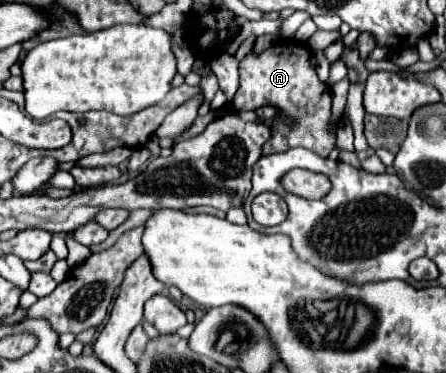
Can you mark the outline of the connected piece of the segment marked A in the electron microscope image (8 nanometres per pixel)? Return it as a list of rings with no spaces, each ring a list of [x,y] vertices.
[[[281,41],[265,49],[263,53],[247,53],[241,63],[239,63],[239,75],[241,75],[241,87],[233,99],[233,107],[237,111],[255,111],[257,107],[271,105],[279,109],[281,115],[291,117],[297,129],[273,129],[269,143],[263,145],[263,155],[273,155],[281,153],[293,147],[305,147],[315,151],[321,157],[329,157],[329,153],[335,149],[335,123],[333,123],[333,113],[331,113],[331,95],[329,87],[319,81],[315,65],[313,65],[313,51],[301,43],[301,41]]]

